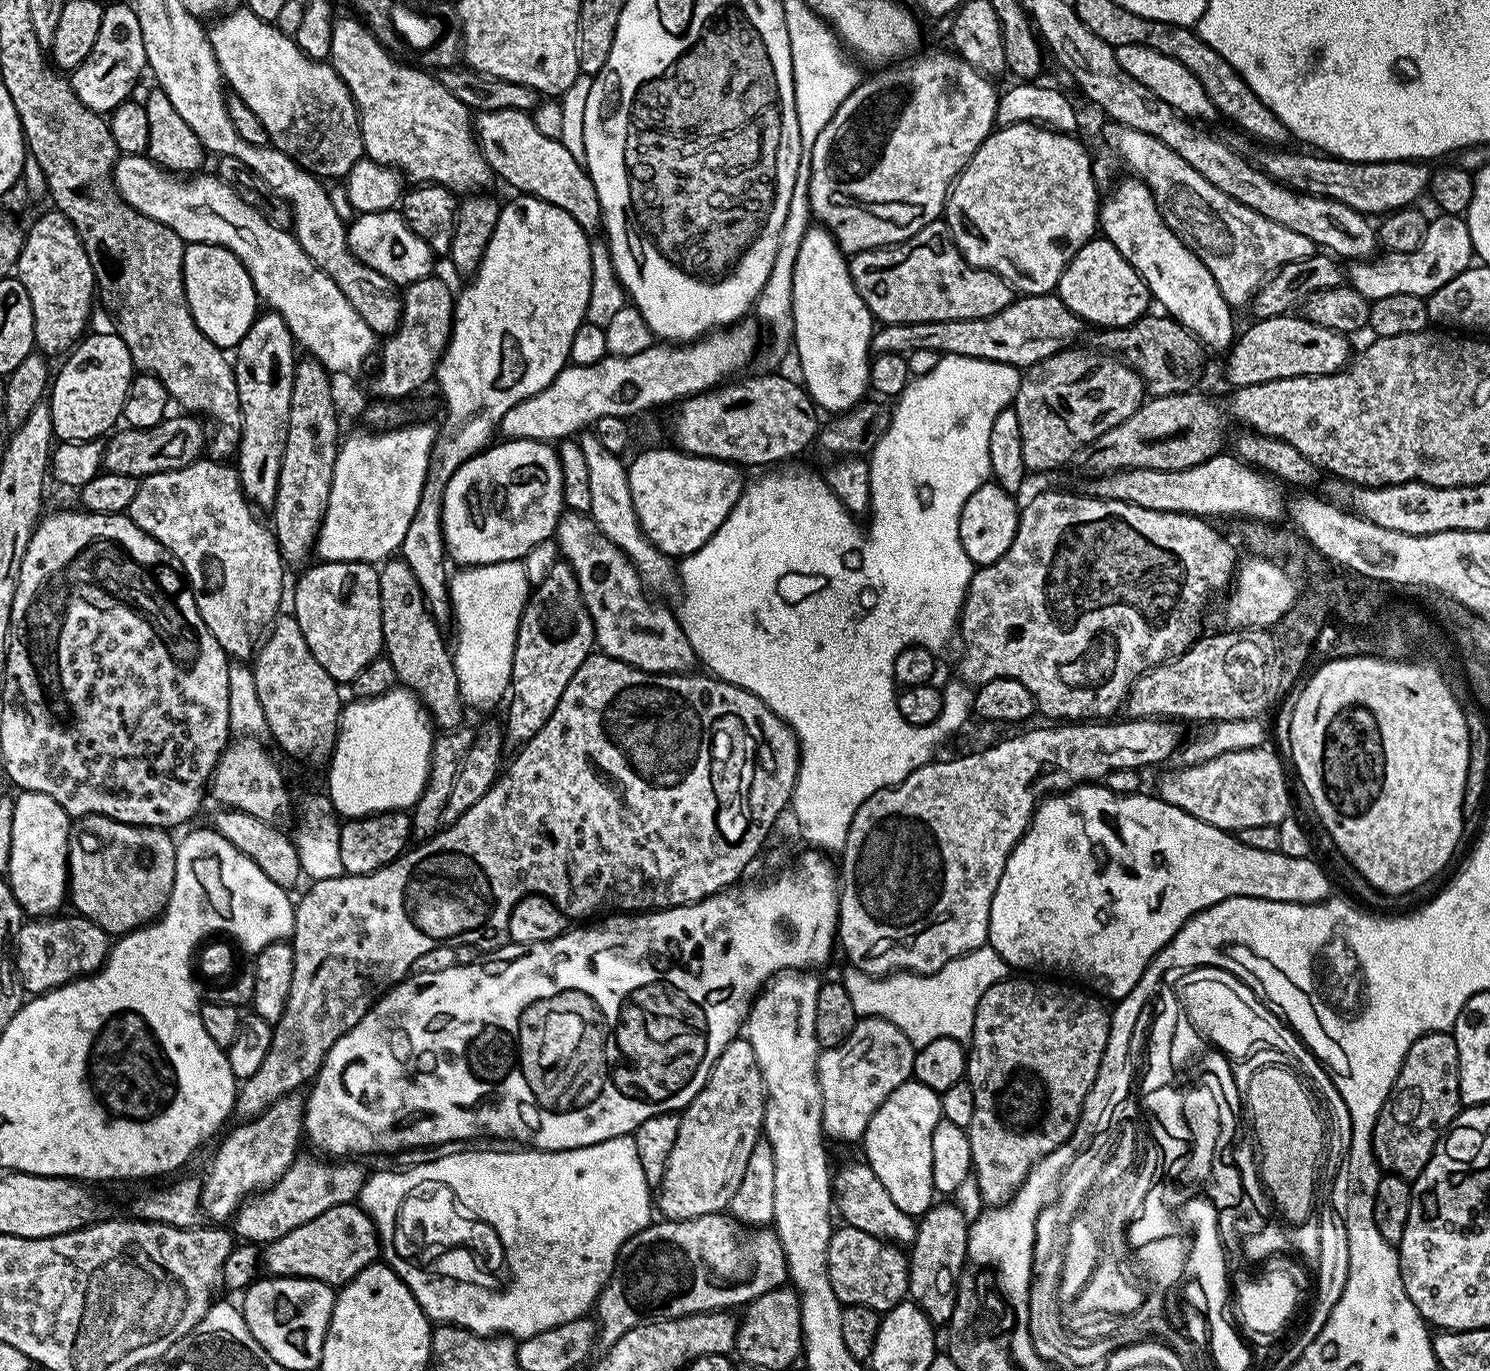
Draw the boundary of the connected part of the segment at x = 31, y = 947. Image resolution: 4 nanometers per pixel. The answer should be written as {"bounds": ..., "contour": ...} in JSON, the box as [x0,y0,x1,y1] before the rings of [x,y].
{"bounds":[14,914,114,993],"contour":[[[60,914],[55,918],[32,918],[21,923],[16,929],[14,933],[14,971],[25,993],[53,992],[55,988],[61,988],[64,984],[69,984],[71,980],[79,980],[81,976],[91,976],[93,972],[100,971],[107,962],[108,953],[112,951],[114,943],[113,937],[109,936],[106,930],[102,930],[102,926],[90,922],[85,916],[64,915]]]}

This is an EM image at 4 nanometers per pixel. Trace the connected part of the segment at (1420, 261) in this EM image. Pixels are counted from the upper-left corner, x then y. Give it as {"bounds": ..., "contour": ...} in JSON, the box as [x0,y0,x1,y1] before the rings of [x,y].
{"bounds":[1346,214,1474,302],"contour":[[[1443,214],[1437,215],[1437,217],[1437,220],[1433,219],[1429,223],[1424,240],[1418,246],[1418,250],[1413,252],[1388,252],[1384,254],[1384,257],[1381,255],[1373,260],[1355,261],[1349,267],[1352,269],[1349,270],[1348,268],[1346,272],[1351,287],[1357,288],[1370,302],[1378,298],[1390,298],[1390,294],[1414,294],[1427,298],[1433,296],[1438,290],[1442,290],[1442,286],[1446,286],[1446,282],[1458,278],[1458,274],[1462,274],[1466,269],[1473,267],[1474,253],[1470,242],[1467,219],[1464,216],[1445,216]]]}

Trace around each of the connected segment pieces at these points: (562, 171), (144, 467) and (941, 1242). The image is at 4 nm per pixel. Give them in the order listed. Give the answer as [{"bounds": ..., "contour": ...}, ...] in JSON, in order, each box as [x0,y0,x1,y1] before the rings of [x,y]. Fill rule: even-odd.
[{"bounds":[474,108,602,233],"contour":[[[513,108],[482,112],[475,117],[474,131],[493,173],[499,179],[501,176],[510,187],[516,188],[512,190],[526,196],[536,196],[566,210],[566,214],[578,221],[585,232],[595,233],[602,217],[594,182],[588,176],[587,167],[576,160],[574,154],[570,154],[570,150],[566,150],[560,140],[545,138],[539,132],[538,126],[534,126],[529,113],[518,112]]]},{"bounds":[103,414,206,478],"contour":[[[192,414],[179,415],[169,415],[153,428],[125,427],[124,432],[117,431],[111,437],[113,440],[104,444],[103,471],[143,478],[150,474],[185,468],[201,459],[206,452],[206,436],[204,438],[204,428],[199,424],[201,421]]]},{"bounds":[908,1202,970,1326],"contour":[[[954,1202],[948,1204],[933,1203],[932,1207],[919,1217],[916,1226],[916,1238],[910,1245],[908,1256],[909,1297],[916,1302],[936,1326],[947,1325],[952,1319],[957,1294],[960,1291],[956,1283],[964,1272],[968,1258],[968,1229],[970,1222]]]}]

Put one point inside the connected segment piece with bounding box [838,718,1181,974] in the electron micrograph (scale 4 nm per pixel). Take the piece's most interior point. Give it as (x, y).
(922, 859)

